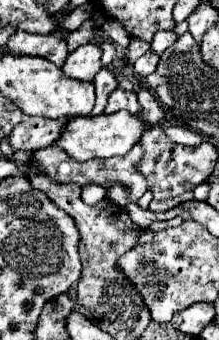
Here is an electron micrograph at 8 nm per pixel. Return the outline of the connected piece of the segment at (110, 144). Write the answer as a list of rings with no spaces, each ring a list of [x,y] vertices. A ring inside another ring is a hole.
[[[126,110],[114,112],[110,116],[76,116],[66,122],[66,128],[62,128],[60,138],[54,142],[58,148],[68,152],[76,162],[86,162],[92,158],[112,158],[112,156],[124,156],[130,152],[132,144],[140,140],[140,134],[144,132],[144,122],[136,116],[130,116]]]

